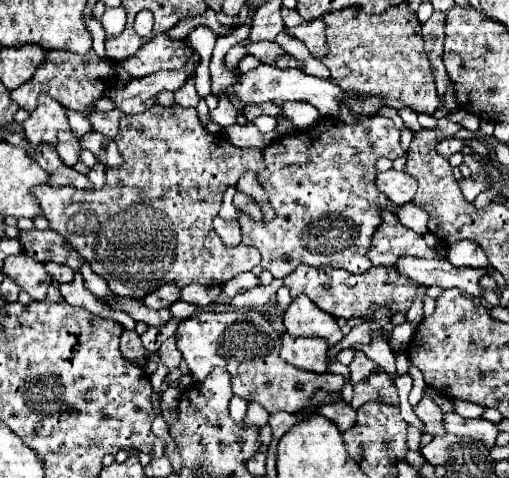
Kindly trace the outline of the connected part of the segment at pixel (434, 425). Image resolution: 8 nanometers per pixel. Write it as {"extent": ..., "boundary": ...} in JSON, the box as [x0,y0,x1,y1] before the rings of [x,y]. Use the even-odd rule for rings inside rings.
{"extent":[413,390,447,436],"boundary":[[[425,390],[423,400],[413,410],[415,410],[417,418],[423,422],[427,434],[431,434],[431,436],[445,436],[447,434],[443,428],[443,412],[429,396],[429,390]]]}

